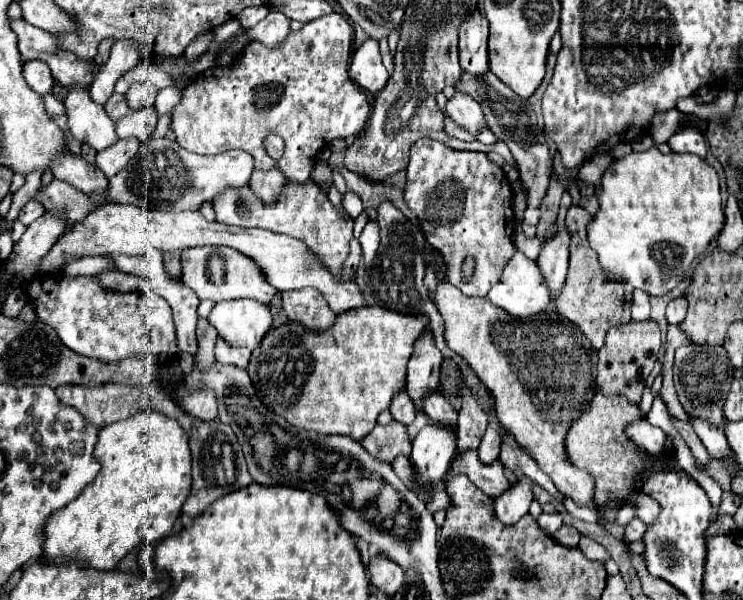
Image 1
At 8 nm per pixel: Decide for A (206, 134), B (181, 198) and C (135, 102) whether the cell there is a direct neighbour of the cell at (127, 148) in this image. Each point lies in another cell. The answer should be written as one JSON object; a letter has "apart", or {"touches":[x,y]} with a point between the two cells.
{"A":"apart","B":{"touches":[127,163]},"C":"apart"}

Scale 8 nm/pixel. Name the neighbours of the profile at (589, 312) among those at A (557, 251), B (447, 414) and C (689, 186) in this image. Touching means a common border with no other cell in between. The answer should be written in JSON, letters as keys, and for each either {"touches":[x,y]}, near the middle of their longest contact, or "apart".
{"A":{"touches":[567,269]},"B":"apart","C":{"touches":[599,261]}}

